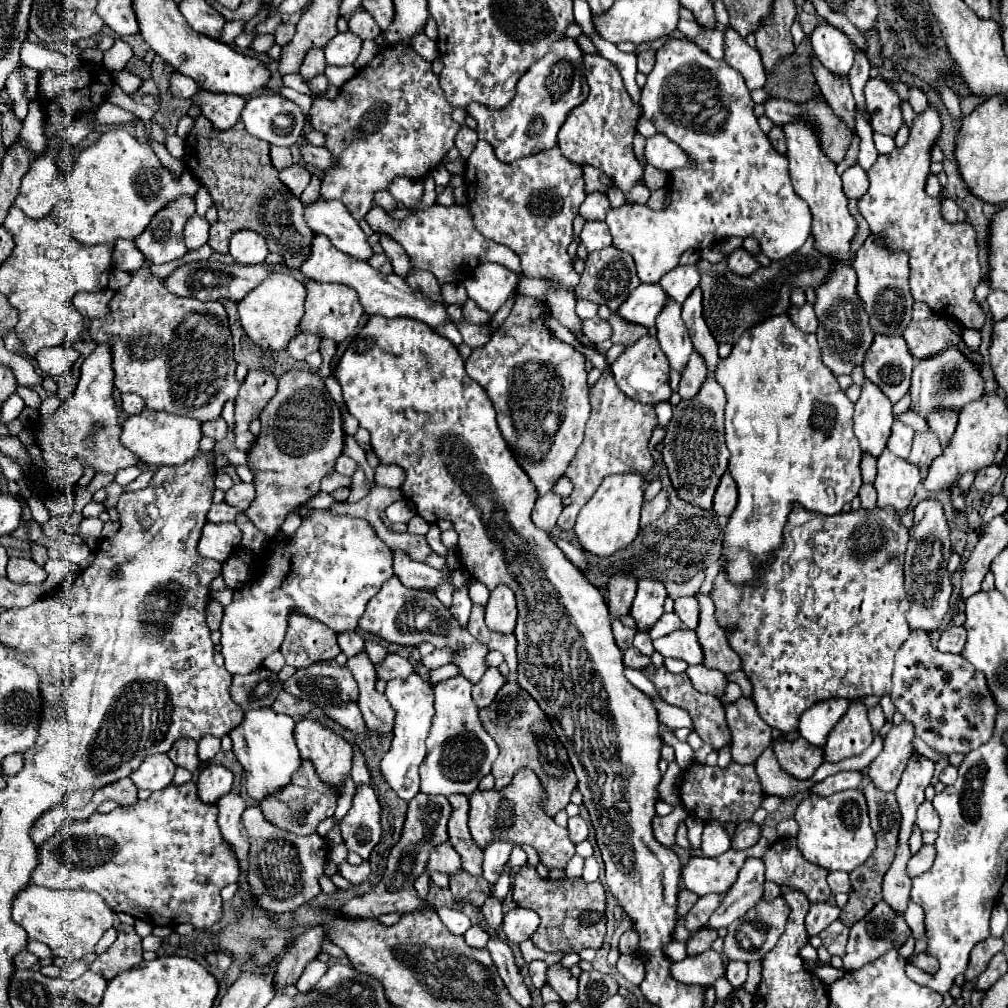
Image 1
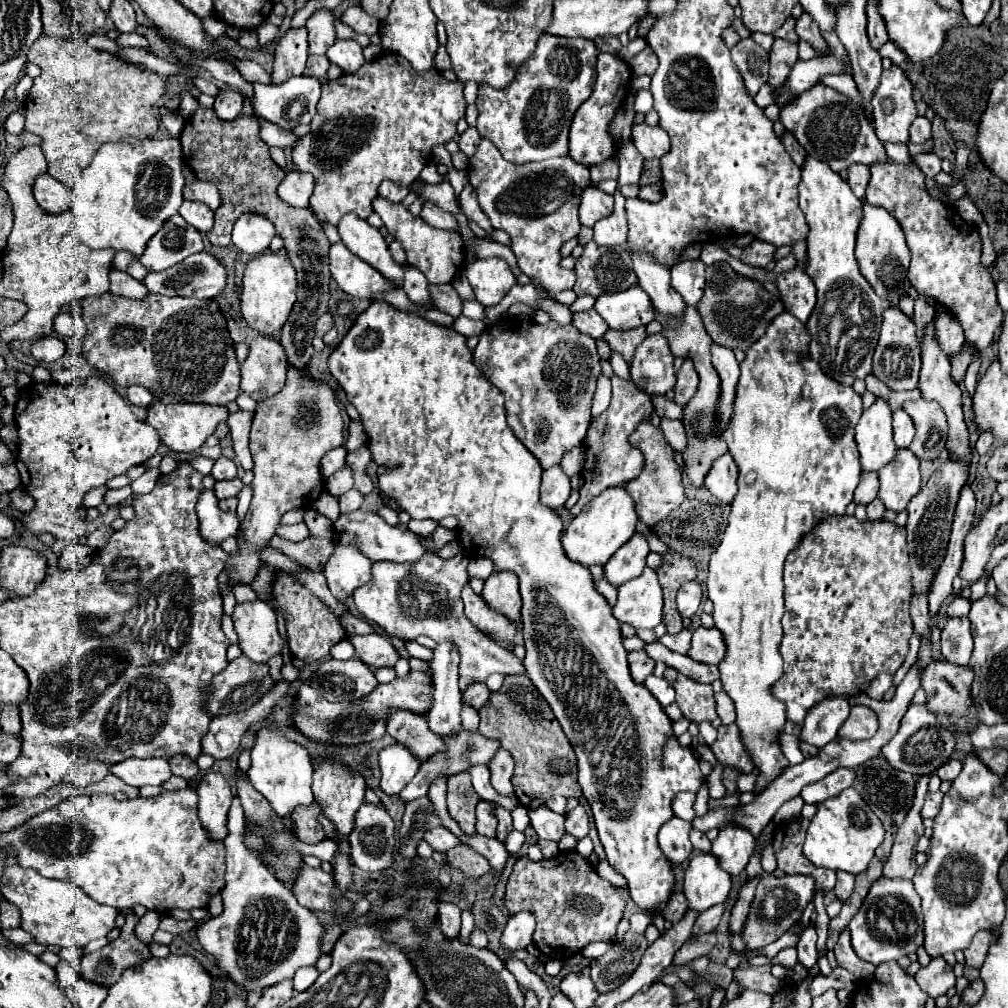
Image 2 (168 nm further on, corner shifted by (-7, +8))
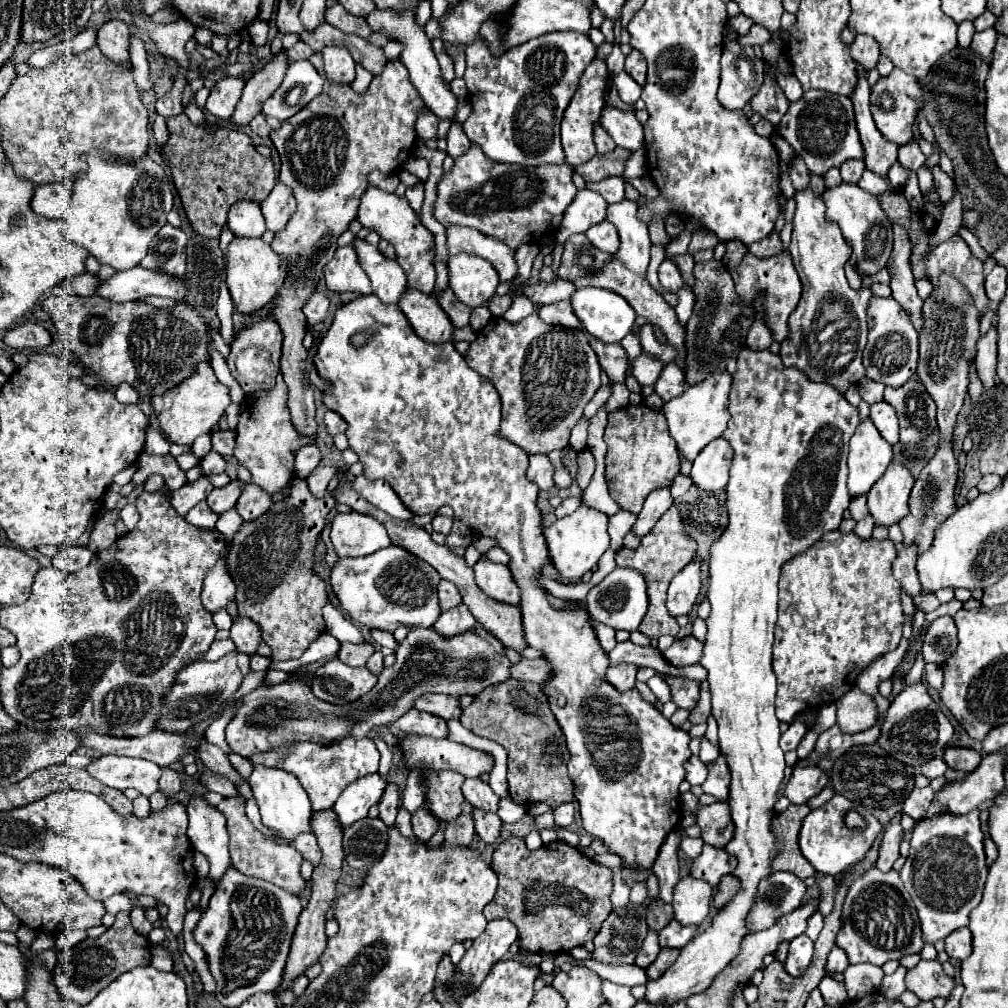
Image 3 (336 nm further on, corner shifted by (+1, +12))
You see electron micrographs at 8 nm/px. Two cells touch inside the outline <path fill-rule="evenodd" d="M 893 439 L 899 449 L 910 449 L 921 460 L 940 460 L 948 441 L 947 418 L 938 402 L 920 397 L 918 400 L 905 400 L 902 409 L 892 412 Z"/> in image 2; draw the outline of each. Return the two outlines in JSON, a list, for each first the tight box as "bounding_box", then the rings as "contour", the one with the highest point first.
[{"bounding_box":[902,397,948,460],"contour":[[[920,397],[918,400],[905,400],[902,409],[910,415],[915,427],[915,436],[909,449],[921,460],[940,460],[948,441],[947,418],[938,402]]]},{"bounding_box":[892,409,915,449],"contour":[[[903,409],[892,412],[893,439],[899,449],[909,449],[910,443],[915,436],[915,427],[911,422],[910,415]]]}]

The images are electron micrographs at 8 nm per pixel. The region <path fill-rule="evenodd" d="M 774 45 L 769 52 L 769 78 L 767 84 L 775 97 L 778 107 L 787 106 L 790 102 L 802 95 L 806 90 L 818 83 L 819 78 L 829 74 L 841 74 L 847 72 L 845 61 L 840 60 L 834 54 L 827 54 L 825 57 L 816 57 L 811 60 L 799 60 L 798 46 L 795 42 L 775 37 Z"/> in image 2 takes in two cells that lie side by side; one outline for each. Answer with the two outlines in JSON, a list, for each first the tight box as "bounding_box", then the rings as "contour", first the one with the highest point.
[{"bounding_box":[767,37,799,107],"contour":[[[775,37],[774,45],[769,52],[769,78],[767,84],[775,97],[778,107],[787,106],[797,98],[797,93],[785,87],[794,64],[799,60],[798,46],[795,42]]]},{"bounding_box":[785,54,847,95],"contour":[[[834,54],[812,58],[806,62],[798,60],[785,82],[785,87],[797,95],[802,95],[818,83],[819,78],[824,75],[841,74],[842,72],[847,72],[845,61],[840,60]]]}]

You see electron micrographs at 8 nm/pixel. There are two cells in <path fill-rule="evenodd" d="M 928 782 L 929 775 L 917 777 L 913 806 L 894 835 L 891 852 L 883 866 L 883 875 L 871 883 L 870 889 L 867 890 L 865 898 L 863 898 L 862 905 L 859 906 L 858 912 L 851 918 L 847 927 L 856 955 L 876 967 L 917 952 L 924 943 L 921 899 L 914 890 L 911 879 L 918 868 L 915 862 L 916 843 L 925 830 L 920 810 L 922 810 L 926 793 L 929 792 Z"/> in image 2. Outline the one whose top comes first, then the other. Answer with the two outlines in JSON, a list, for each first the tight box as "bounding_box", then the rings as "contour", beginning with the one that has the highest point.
[{"bounding_box":[883,775,929,879],"contour":[[[929,775],[917,777],[913,806],[894,835],[891,852],[883,866],[883,876],[912,879],[916,874],[918,868],[915,862],[916,843],[925,830],[920,810],[922,810],[926,793],[929,792],[928,782]]]},{"bounding_box":[847,875,924,967],"contour":[[[882,875],[871,883],[847,930],[850,931],[852,948],[856,955],[877,967],[917,952],[924,943],[923,925],[921,899],[914,890],[911,879]]]}]

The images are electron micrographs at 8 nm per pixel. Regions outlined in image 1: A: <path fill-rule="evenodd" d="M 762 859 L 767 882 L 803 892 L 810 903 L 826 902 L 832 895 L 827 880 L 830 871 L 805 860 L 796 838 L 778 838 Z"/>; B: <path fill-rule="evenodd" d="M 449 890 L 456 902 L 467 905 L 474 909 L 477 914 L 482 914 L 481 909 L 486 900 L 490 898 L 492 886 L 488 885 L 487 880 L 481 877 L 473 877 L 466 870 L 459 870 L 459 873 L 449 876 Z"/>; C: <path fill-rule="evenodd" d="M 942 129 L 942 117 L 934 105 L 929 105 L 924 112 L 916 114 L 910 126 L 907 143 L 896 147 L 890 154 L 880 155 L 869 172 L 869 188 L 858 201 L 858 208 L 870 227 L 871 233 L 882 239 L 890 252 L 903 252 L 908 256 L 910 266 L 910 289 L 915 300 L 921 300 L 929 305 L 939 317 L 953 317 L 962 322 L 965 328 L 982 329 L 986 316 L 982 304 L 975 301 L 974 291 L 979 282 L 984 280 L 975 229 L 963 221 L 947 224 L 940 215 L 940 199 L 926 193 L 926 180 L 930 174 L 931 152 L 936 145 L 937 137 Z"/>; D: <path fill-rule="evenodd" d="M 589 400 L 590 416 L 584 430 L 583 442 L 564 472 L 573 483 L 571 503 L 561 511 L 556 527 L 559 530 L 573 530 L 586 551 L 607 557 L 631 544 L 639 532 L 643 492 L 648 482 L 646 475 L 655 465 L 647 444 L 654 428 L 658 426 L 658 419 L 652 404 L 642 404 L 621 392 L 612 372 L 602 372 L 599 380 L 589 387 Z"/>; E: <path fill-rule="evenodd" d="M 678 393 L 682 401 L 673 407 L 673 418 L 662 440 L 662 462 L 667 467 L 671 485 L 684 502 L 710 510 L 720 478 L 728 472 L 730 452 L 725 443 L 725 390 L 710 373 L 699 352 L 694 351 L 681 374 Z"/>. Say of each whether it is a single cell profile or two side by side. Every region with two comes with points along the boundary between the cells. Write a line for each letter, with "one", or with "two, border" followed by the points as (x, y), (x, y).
A: one
B: one
C: one
D: two, border (645, 475), (636, 469), (607, 475), (578, 511), (573, 527), (574, 530)
E: two, border (711, 374), (692, 398), (682, 401)

